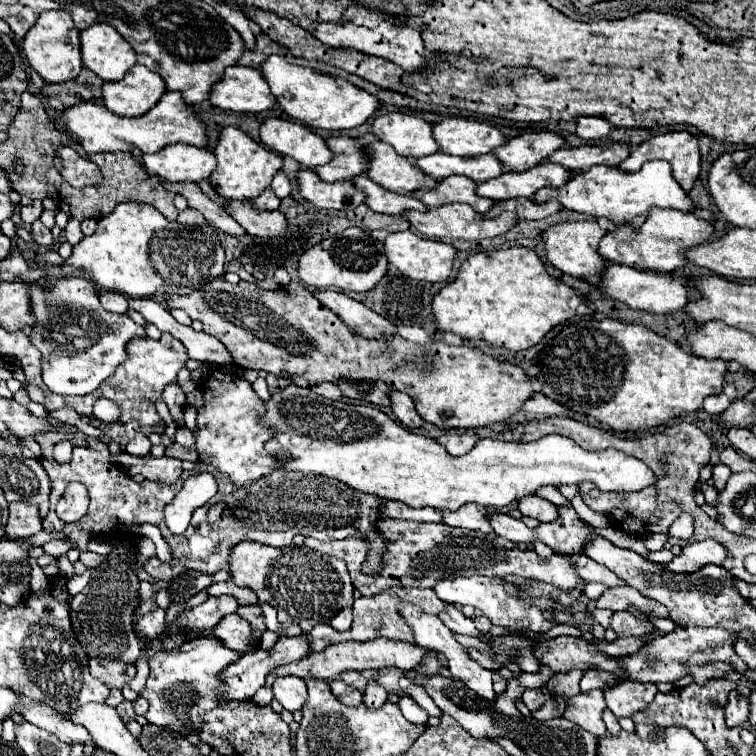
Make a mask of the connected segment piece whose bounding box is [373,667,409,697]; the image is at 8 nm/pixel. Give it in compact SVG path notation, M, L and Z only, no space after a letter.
M385 667L385 669L379 669L379 675L373 681L377 685L381 685L387 693L397 693L399 697L409 697L409 693L399 687L399 679L401 677L403 677L403 669L399 669L399 667Z

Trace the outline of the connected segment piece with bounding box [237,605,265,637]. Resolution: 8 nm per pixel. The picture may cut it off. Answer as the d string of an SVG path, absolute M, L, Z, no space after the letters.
M243 605L237 609L237 613L255 627L255 637L259 637L265 631L265 619L259 605Z

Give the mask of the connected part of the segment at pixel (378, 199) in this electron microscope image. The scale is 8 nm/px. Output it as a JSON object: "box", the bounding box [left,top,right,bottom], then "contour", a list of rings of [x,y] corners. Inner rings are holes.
{"box":[351,175,427,215],"contour":[[[357,175],[351,179],[351,183],[365,193],[365,205],[377,213],[387,213],[387,215],[401,215],[407,209],[419,209],[425,211],[427,207],[421,201],[415,201],[409,195],[397,195],[391,193],[383,187],[379,187],[377,183],[373,183],[371,179],[367,179],[367,175]]]}

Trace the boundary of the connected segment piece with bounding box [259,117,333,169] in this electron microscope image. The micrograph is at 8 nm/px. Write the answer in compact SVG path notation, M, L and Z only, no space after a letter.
M267 117L259 127L259 139L269 149L281 155L289 155L309 169L325 165L333 159L325 141L297 121Z

